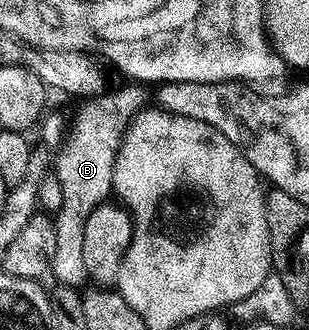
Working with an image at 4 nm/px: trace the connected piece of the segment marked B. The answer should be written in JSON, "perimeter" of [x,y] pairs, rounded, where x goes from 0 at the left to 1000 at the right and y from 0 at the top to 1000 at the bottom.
{"perimeter":[[[460,252],[437,255],[434,270],[395,273],[382,297],[359,306],[356,318],[317,318],[330,312],[285,312],[252,348],[191,455],[194,470],[181,488],[181,536],[194,567],[201,609],[194,645],[178,648],[175,685],[181,688],[181,758],[172,791],[162,800],[165,836],[184,861],[262,873],[269,855],[282,855],[282,809],[272,794],[272,685],[285,655],[324,618],[333,618],[366,582],[372,485],[382,476],[385,445],[405,424],[408,391],[421,370],[466,330],[492,300],[489,273]]]}

